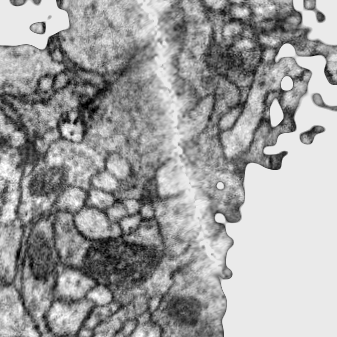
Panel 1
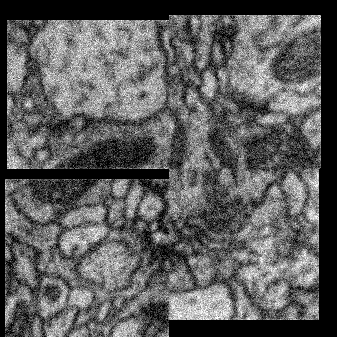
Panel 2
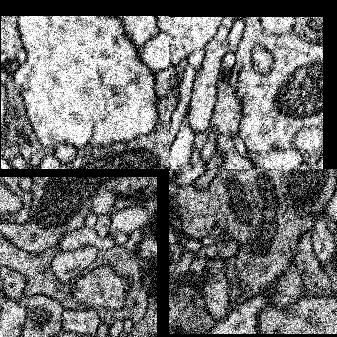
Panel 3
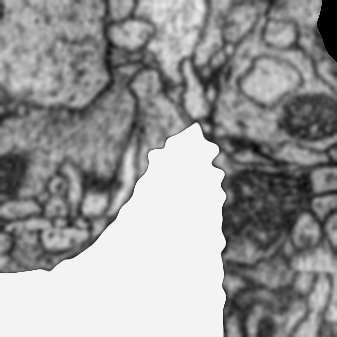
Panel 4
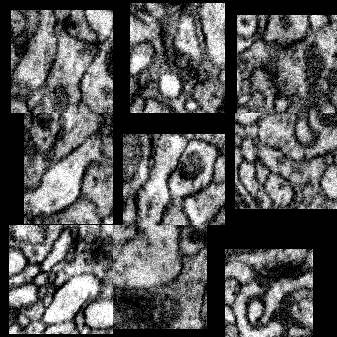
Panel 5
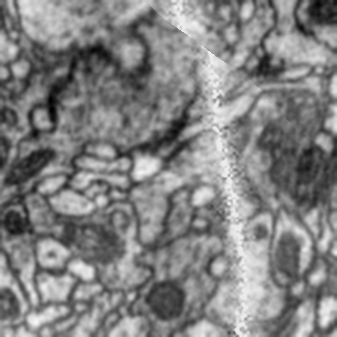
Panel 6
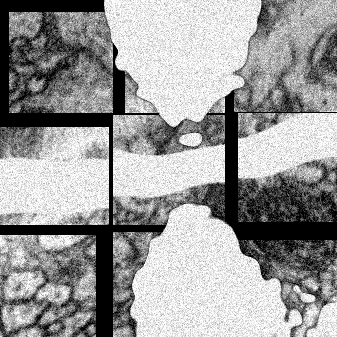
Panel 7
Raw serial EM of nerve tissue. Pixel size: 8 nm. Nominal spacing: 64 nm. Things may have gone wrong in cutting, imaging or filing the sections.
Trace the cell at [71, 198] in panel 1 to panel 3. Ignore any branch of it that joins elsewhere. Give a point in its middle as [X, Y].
[84, 237]

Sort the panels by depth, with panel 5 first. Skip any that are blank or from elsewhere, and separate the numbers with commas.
5, 3, 2, 4, 7, 6, 1

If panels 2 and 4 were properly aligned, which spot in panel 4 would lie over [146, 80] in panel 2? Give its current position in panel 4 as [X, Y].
[93, 71]

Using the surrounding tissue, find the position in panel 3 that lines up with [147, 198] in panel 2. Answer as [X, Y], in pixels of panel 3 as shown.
[130, 208]

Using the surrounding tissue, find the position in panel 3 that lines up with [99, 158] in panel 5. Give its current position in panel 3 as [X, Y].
[276, 310]

